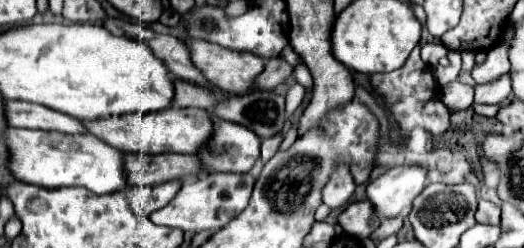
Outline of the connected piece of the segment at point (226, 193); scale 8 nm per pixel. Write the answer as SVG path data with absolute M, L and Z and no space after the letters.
M223 172L205 174L181 186L177 196L165 208L151 214L151 220L161 226L179 228L183 232L219 230L241 210L245 210L253 192L253 184L255 184L255 178L251 174L223 174Z

